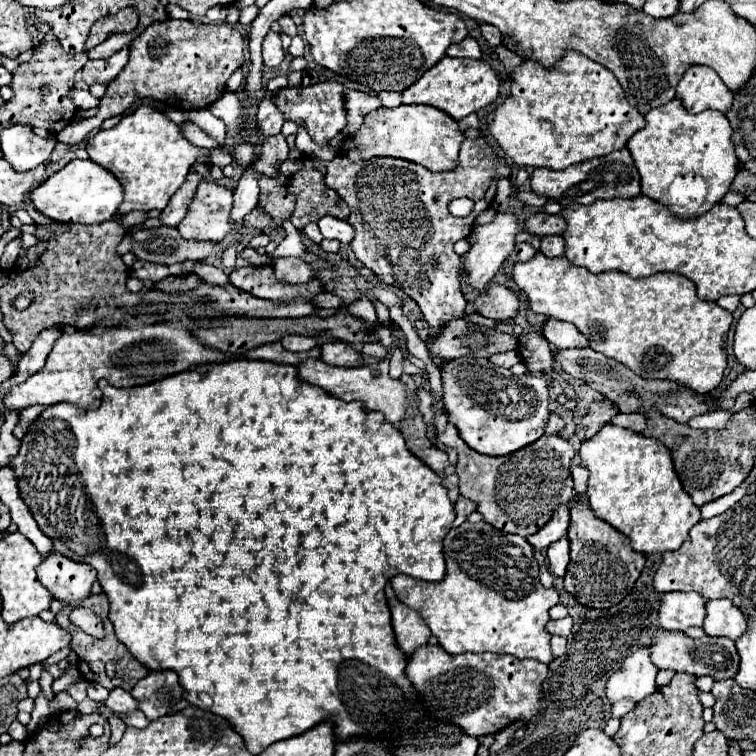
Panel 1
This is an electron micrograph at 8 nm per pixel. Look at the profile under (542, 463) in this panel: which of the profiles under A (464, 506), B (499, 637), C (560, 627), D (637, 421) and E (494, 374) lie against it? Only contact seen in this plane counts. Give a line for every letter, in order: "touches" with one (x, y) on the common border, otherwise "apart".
A: touches (470, 499)
B: touches (505, 531)
C: apart
D: apart
E: touches (486, 453)

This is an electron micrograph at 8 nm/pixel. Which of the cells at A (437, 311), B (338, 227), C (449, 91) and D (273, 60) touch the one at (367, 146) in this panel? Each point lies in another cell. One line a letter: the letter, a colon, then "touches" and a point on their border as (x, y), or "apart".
A: touches (407, 159)
B: apart
C: touches (433, 107)
D: apart

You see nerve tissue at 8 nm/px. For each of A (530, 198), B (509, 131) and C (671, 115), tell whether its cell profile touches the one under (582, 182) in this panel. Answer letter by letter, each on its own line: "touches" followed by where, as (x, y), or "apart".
A: touches (539, 194)
B: touches (577, 163)
C: touches (635, 168)

